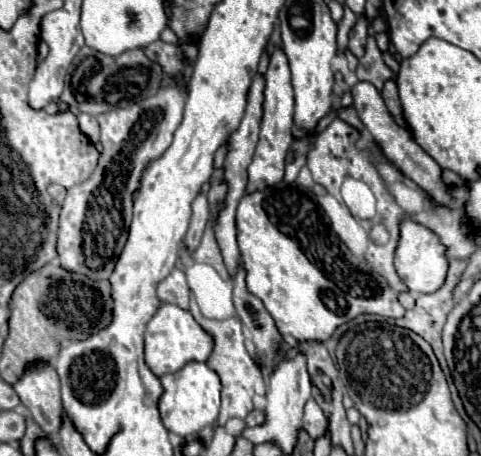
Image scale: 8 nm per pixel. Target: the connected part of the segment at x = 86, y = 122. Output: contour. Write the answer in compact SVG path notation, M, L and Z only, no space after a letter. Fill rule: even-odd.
M79 114L79 116L77 116L77 122L79 122L81 132L83 132L93 144L97 144L97 142L99 142L99 124L97 124L97 120L95 120L93 116L89 116L89 114Z

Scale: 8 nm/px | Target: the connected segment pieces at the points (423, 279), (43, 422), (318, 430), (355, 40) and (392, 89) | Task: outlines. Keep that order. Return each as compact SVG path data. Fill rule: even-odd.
M405 220L401 224L401 238L399 238L399 246L395 250L395 268L397 268L397 274L399 274L401 282L411 292L431 294L437 288L441 288L443 282L445 282L445 274L447 274L445 248L431 230L427 230L425 226L421 226L413 220Z
M31 362L13 390L45 434L59 430L63 404L57 370L49 362Z
M309 398L305 404L305 414L303 414L303 428L309 432L311 438L317 438L325 432L327 428L327 418L323 414L323 410L319 408L319 404Z
M359 14L355 26L353 26L351 34L349 34L349 50L357 58L361 58L363 52L365 52L365 40L367 40L367 36L369 36L369 32L367 32L367 18L363 14Z
M395 80L385 82L385 88L383 88L381 94L383 94L383 100L385 100L389 112L393 114L395 122L397 122L401 128L407 128L407 122L405 122L403 110L401 110L401 102L399 102L399 94L397 94L397 84L395 84Z

